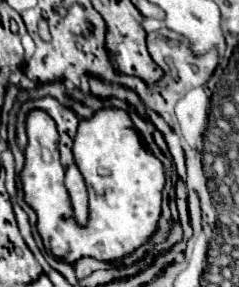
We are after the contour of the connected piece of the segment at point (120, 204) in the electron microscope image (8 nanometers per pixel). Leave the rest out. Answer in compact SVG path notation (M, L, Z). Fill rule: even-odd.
M100 109L98 113L94 113L92 119L80 121L72 151L75 164L80 169L87 186L89 209L88 227L80 227L74 221L70 197L64 185L65 167L60 163L59 134L56 124L44 111L32 111L28 115L28 121L26 121L28 147L24 151L26 161L24 161L24 169L20 173L24 201L36 211L36 215L38 215L36 229L42 237L46 251L52 253L56 259L62 259L70 265L74 265L80 257L92 257L92 259L108 263L108 261L122 259L122 257L134 253L138 247L142 247L154 235L160 213L162 213L160 205L162 205L162 189L164 189L164 169L162 169L162 163L140 141L138 133L132 127L134 125L132 125L128 113L122 109Z

